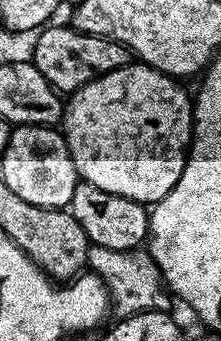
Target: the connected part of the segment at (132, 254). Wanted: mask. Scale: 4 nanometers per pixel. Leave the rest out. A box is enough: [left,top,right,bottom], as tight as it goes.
[87,245,171,318]

